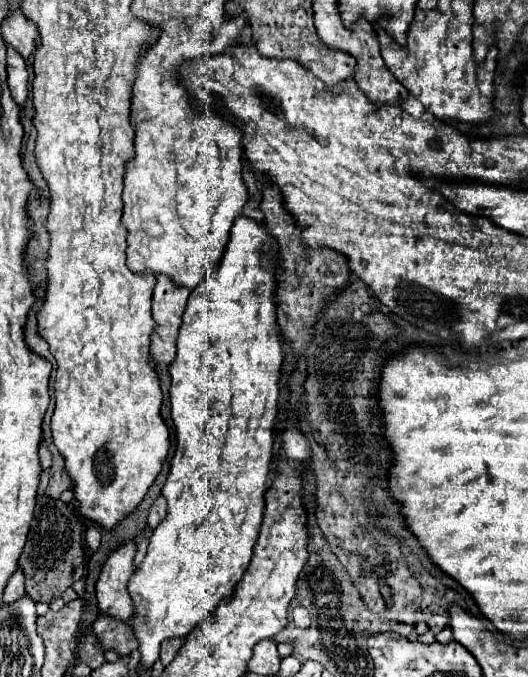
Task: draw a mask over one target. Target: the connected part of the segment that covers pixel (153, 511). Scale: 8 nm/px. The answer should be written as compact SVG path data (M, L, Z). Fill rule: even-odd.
M158 495L158 497L156 497L156 501L152 503L150 511L148 511L148 517L146 517L148 527L150 527L150 529L154 529L154 527L164 519L164 515L166 515L166 499L164 499L162 495Z

